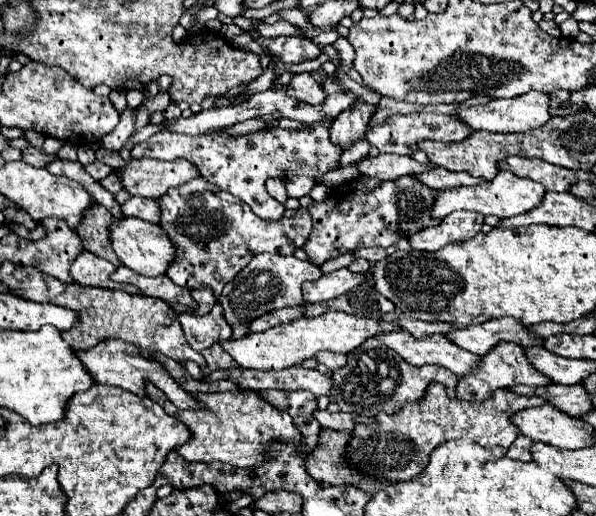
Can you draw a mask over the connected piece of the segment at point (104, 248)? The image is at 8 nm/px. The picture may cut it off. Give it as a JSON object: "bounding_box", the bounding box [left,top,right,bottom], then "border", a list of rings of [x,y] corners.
{"bounding_box":[75,204,123,268],"border":[[[95,204],[95,210],[91,210],[91,214],[87,214],[87,222],[83,222],[83,226],[79,226],[79,230],[75,230],[75,232],[83,240],[85,250],[105,258],[107,262],[111,262],[113,266],[119,268],[123,264],[111,246],[111,236],[109,236],[111,224],[113,224],[111,214],[107,214],[107,210],[103,210],[103,206]]]}

